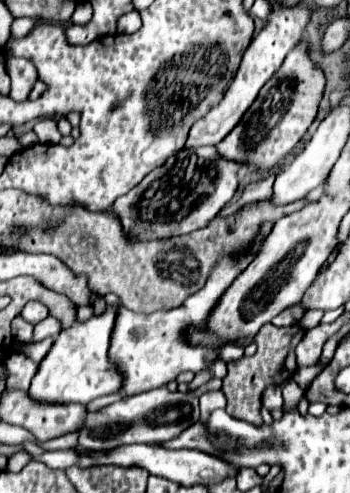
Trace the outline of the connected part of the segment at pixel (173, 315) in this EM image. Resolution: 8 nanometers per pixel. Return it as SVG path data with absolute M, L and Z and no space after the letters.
M224 257L218 263L218 269L210 273L210 281L206 283L206 287L188 297L180 307L168 311L154 311L150 315L132 313L126 307L118 307L108 355L116 371L122 375L122 391L126 395L136 395L152 387L162 387L174 381L182 371L200 373L208 361L218 357L216 349L200 349L188 345L188 341L182 337L182 329L186 329L188 323L202 325L206 321L206 313L210 313L210 309L214 307L214 301L218 301L218 297L226 291L226 287L250 261L252 257L244 259Z

